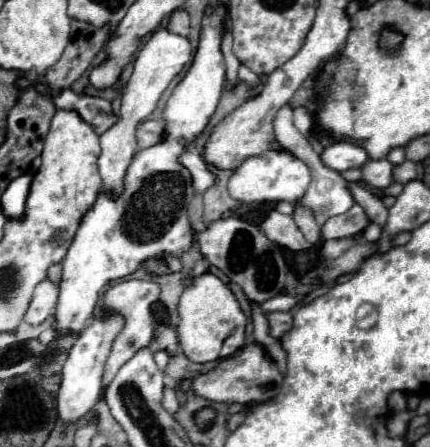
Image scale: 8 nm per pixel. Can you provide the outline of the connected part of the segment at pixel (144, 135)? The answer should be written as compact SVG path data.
M143 121L139 123L137 127L137 133L135 133L135 139L137 139L137 149L145 149L153 143L157 143L161 139L161 133L163 133L163 121Z

